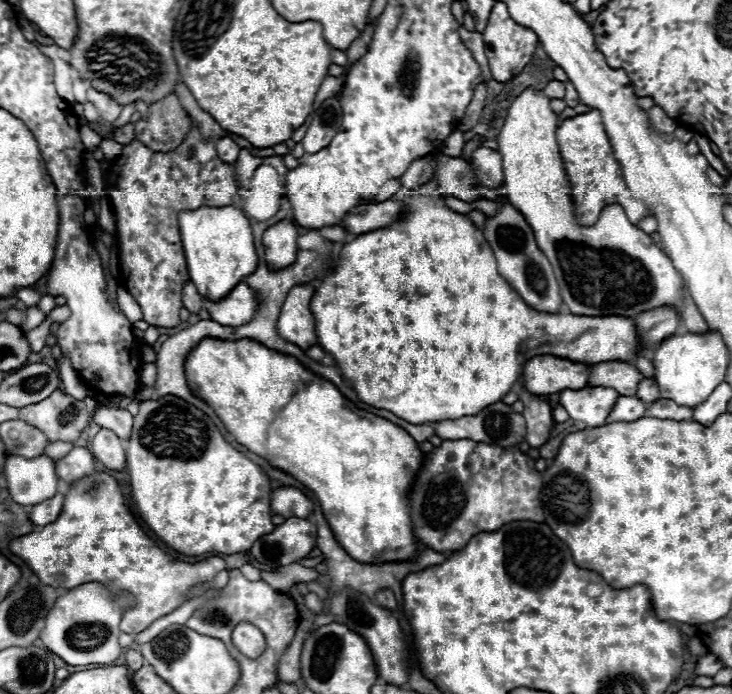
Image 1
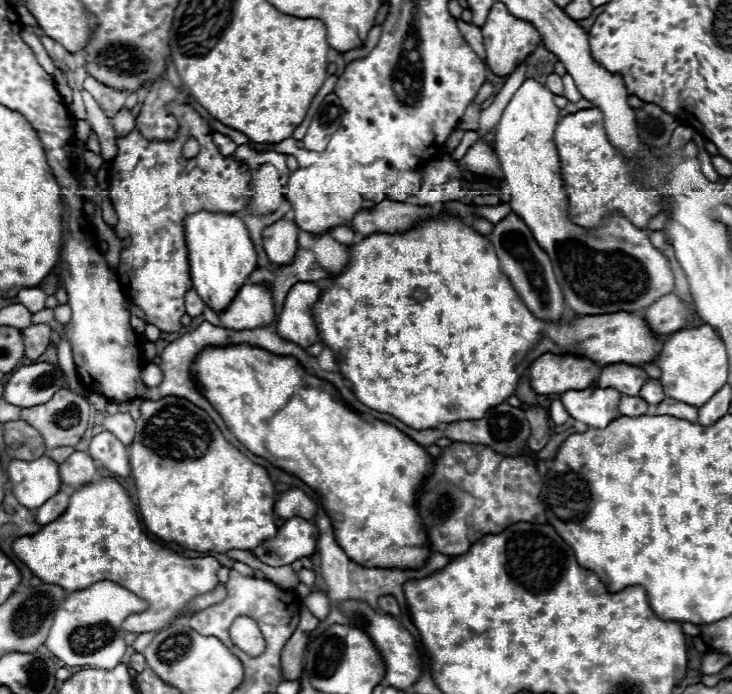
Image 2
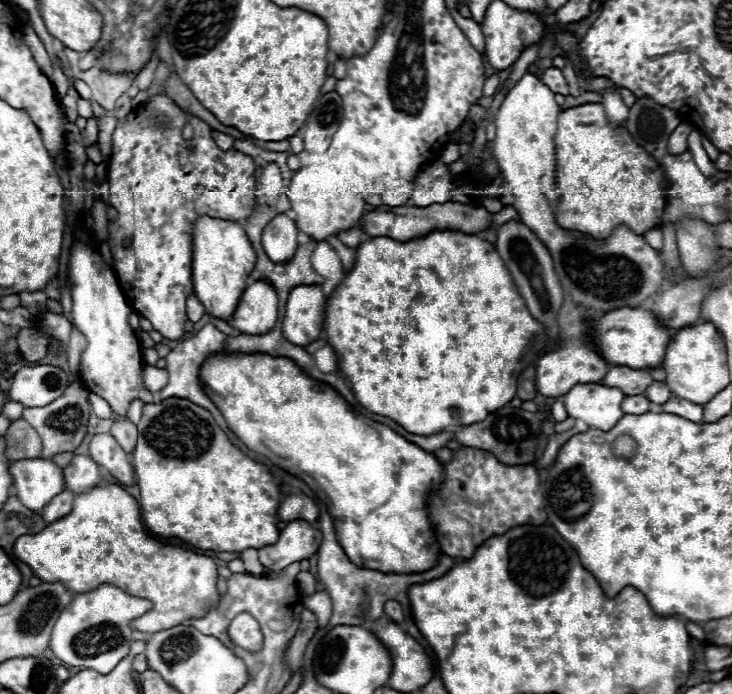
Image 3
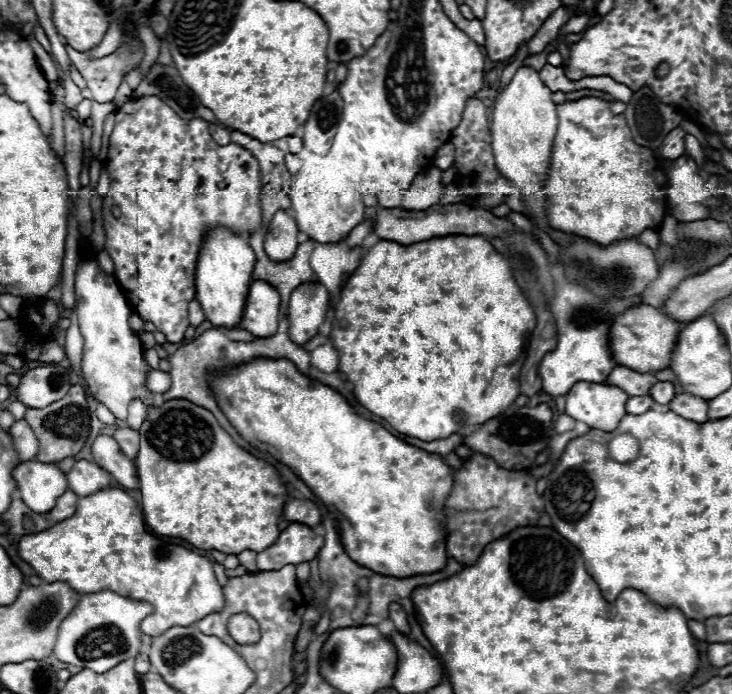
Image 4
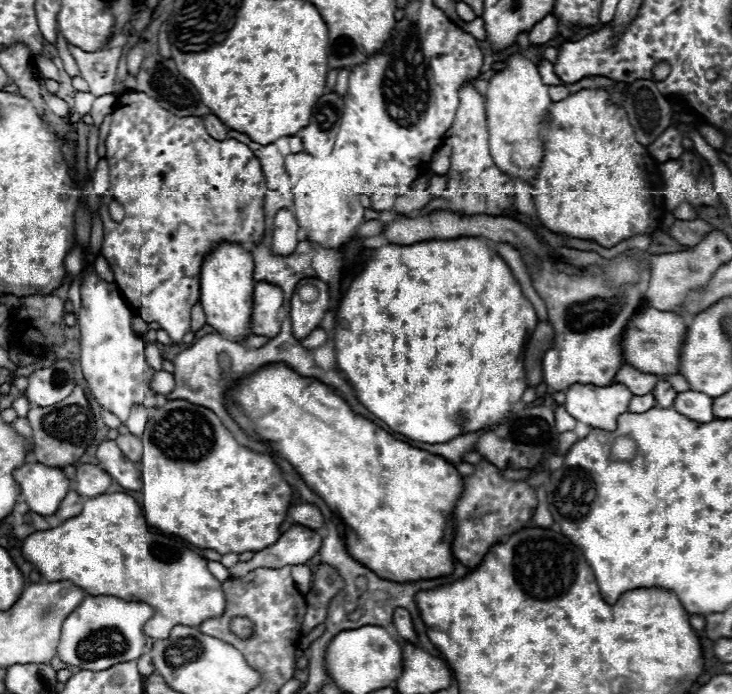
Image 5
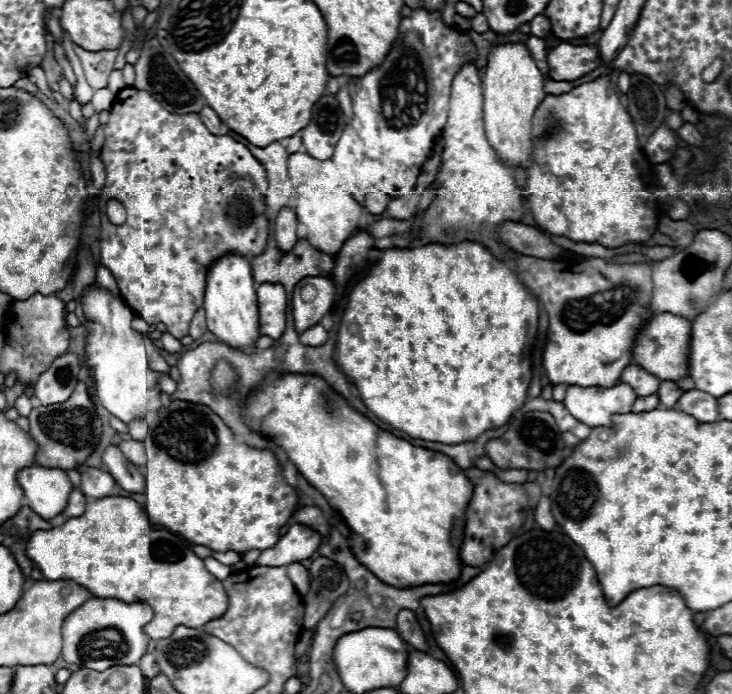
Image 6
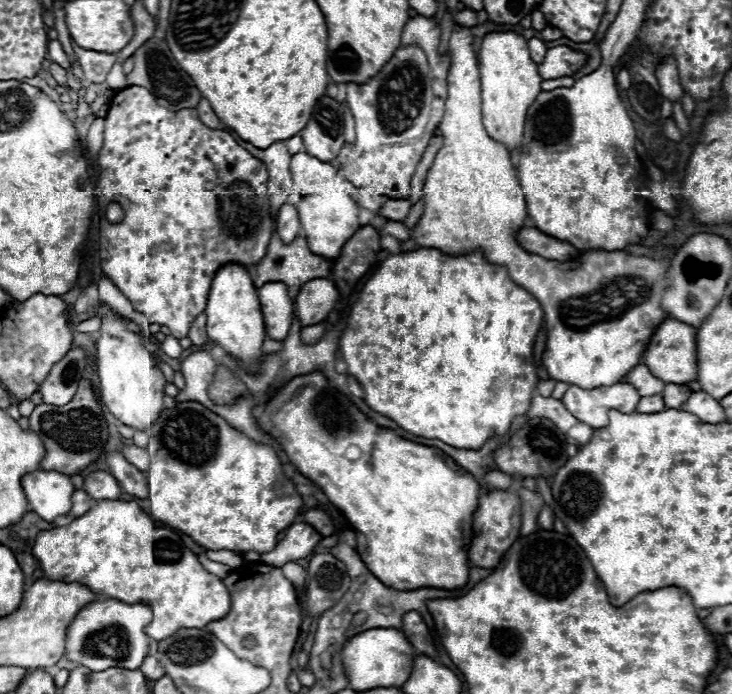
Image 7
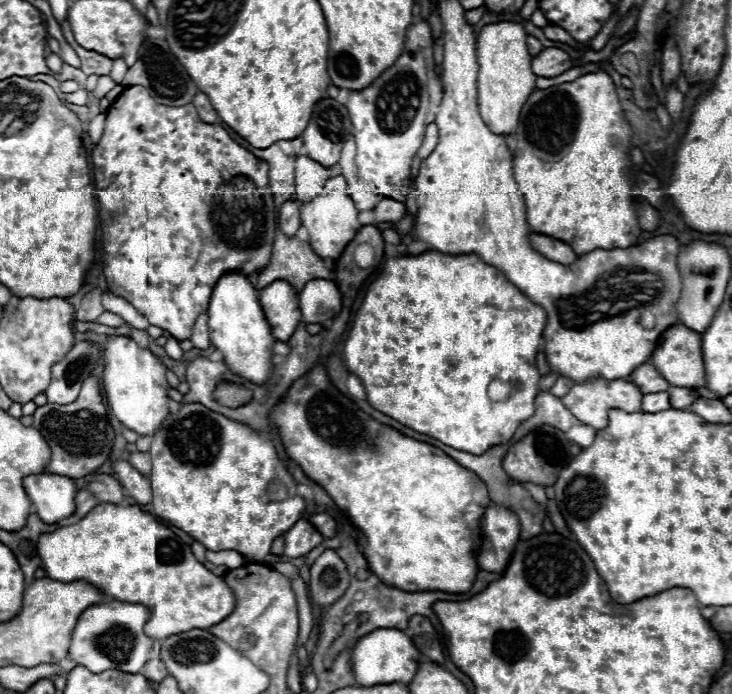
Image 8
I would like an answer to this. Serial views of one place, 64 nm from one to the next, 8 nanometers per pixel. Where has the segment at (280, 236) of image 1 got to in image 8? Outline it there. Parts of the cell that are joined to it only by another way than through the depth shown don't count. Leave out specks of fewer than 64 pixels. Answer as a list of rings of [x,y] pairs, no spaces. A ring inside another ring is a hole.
[[[286,202],[278,210],[278,228],[286,236],[294,236],[300,228],[300,208],[298,202]]]

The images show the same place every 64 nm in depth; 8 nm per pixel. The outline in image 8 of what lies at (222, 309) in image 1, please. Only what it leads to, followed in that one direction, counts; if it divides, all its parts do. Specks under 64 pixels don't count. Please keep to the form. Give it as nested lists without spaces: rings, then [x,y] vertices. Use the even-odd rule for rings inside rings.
[[[276,280],[260,290],[260,306],[270,324],[272,336],[280,342],[288,342],[300,324],[298,294],[284,280]]]

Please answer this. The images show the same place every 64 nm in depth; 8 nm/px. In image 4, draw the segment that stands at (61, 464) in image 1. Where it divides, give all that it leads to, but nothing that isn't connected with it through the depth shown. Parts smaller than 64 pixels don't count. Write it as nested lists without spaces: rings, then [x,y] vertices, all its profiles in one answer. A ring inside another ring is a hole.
[[[76,460],[72,470],[66,474],[68,488],[78,496],[94,494],[96,490],[102,490],[110,484],[110,474],[98,468],[98,464],[88,460]]]

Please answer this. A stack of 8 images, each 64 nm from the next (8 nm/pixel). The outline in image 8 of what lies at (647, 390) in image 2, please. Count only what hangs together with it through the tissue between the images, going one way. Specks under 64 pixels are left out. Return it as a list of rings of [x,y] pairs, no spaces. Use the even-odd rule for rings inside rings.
[[[670,386],[668,392],[670,392],[670,406],[672,406],[672,408],[678,408],[678,410],[688,408],[688,406],[698,398],[698,394],[696,394],[692,388]]]

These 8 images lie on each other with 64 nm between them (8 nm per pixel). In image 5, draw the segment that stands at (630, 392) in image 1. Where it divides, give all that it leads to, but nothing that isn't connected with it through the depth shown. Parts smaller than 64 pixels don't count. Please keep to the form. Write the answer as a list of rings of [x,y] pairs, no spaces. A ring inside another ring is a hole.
[[[624,364],[624,366],[616,372],[614,382],[624,384],[634,396],[644,396],[644,394],[648,394],[648,392],[654,390],[654,386],[656,386],[656,382],[658,382],[658,376],[638,372],[636,368]]]

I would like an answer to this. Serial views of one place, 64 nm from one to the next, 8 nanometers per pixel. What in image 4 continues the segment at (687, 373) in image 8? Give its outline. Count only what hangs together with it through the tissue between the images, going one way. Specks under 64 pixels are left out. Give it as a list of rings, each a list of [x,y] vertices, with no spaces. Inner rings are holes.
[[[638,304],[618,314],[610,326],[610,352],[620,366],[628,366],[636,372],[660,372],[670,364],[670,354],[680,334],[682,324],[670,320],[658,308]]]

